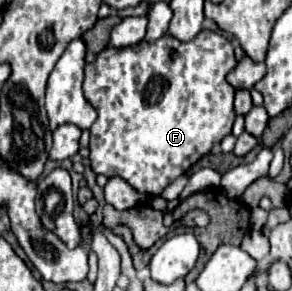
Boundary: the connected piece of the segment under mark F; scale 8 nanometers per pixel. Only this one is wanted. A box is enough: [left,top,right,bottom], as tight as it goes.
[84,30,236,196]

